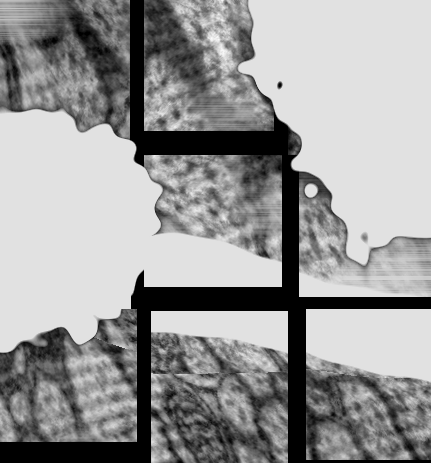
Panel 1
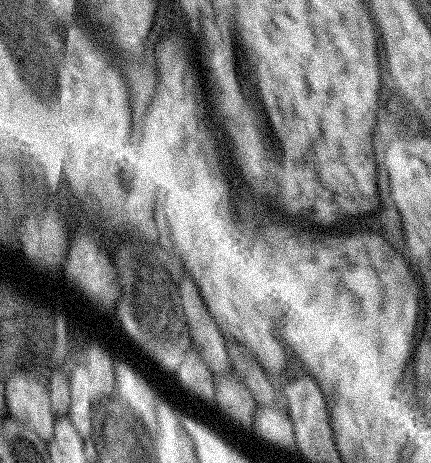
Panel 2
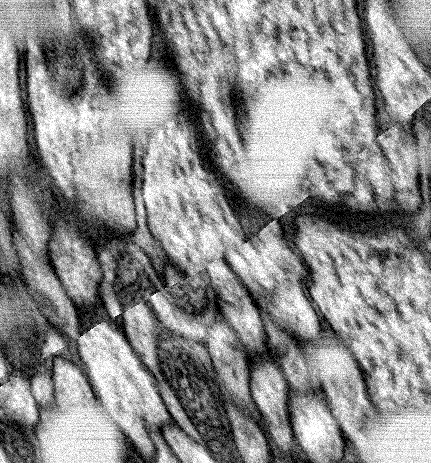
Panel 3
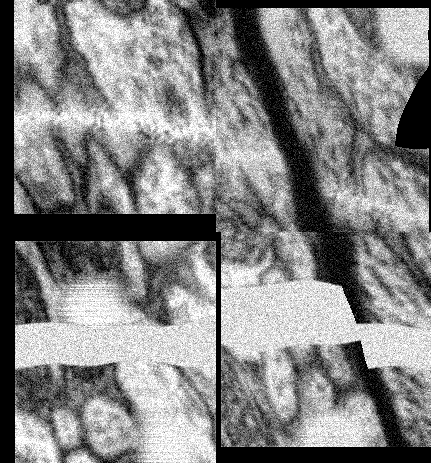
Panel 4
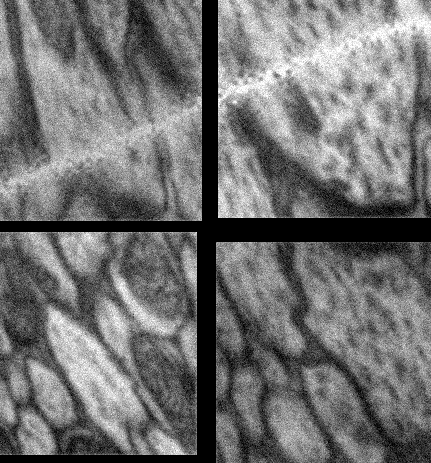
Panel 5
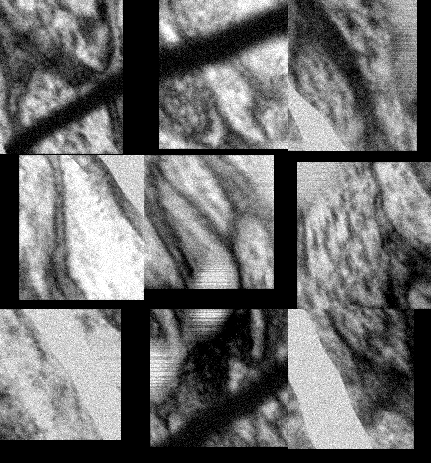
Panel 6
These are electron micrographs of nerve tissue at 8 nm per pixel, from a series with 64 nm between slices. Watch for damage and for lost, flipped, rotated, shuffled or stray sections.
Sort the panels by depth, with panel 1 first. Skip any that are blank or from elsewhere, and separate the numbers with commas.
1, 3, 5, 2, 4, 6

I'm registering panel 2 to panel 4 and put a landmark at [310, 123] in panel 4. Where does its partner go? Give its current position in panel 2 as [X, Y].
[309, 119]

